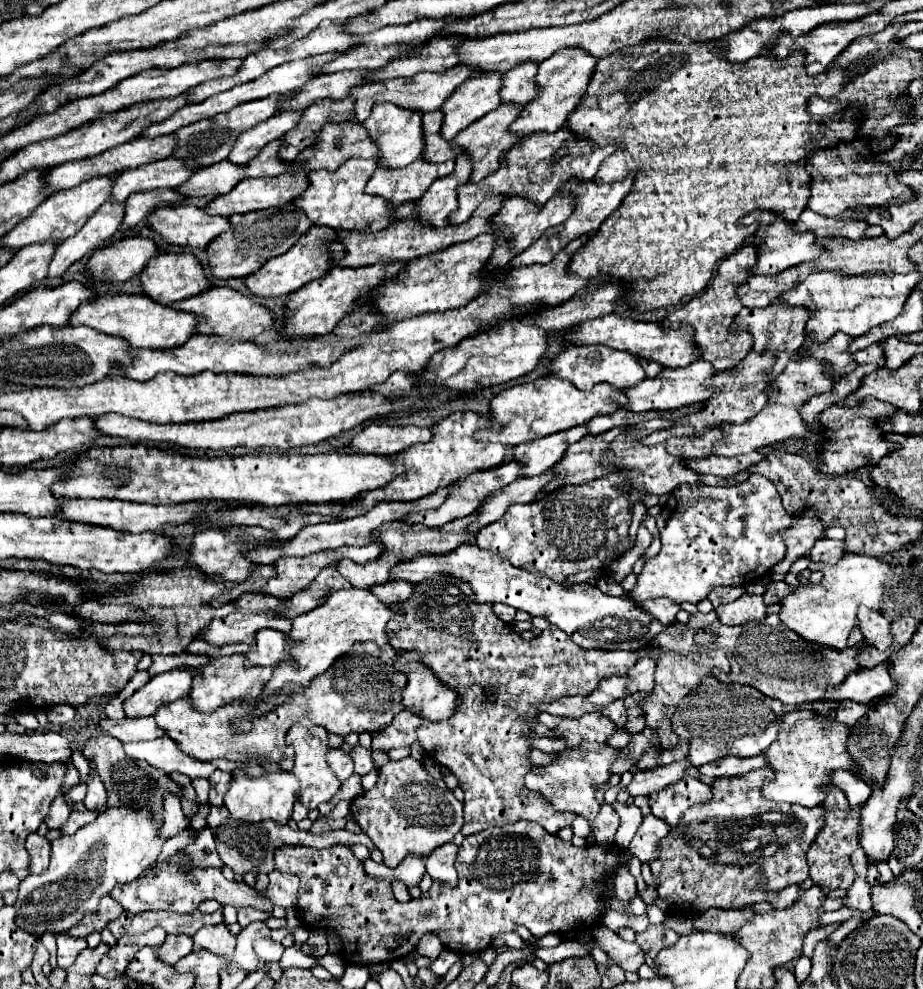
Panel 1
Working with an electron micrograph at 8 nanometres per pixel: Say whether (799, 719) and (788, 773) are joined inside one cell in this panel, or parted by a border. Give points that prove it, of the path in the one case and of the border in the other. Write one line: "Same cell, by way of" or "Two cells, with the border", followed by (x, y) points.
Same cell, by way of (790, 771)

